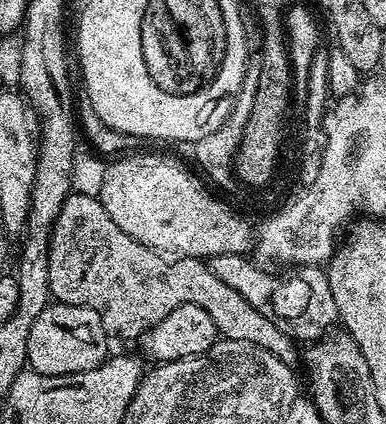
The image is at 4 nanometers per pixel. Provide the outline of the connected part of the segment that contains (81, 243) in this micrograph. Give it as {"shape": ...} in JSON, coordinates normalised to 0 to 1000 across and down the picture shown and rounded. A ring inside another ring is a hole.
{"shape":[[[192,453],[171,474],[155,495],[155,505],[140,526],[140,540],[130,554],[130,597],[124,599],[124,665],[130,667],[130,696],[148,715],[184,717],[187,722],[218,722],[249,731],[249,741],[259,741],[259,759],[269,769],[277,795],[295,797],[308,792],[316,802],[347,802],[386,783],[394,769],[404,769],[404,759],[415,759],[425,750],[435,750],[435,741],[446,741],[446,731],[456,731],[456,722],[518,722],[518,731],[528,731],[539,741],[539,750],[549,750],[549,759],[560,769],[567,795],[580,802],[609,802],[611,807],[642,807],[653,816],[674,816],[674,825],[694,825],[715,844],[725,844],[738,858],[759,861],[767,849],[767,830],[762,840],[764,804],[746,788],[736,788],[702,759],[694,750],[684,750],[684,741],[674,741],[674,731],[663,731],[663,722],[645,717],[640,705],[622,703],[622,693],[611,693],[611,684],[601,684],[601,675],[591,675],[583,665],[570,665],[570,656],[560,656],[560,646],[549,646],[541,620],[531,611],[505,608],[500,604],[474,604],[469,608],[443,608],[438,601],[407,594],[402,585],[373,580],[363,571],[352,571],[352,561],[342,561],[332,552],[321,552],[321,542],[311,542],[311,533],[301,533],[301,524],[290,524],[290,514],[280,514],[280,495],[269,495],[264,474],[251,462],[231,462],[228,458],[207,458]]]}

